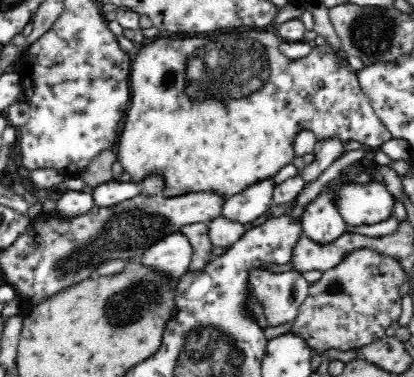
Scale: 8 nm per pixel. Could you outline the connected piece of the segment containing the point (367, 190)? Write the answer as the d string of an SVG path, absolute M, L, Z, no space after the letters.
M371 180L366 184L341 184L336 195L337 209L345 224L374 225L393 216L395 198L385 184Z

